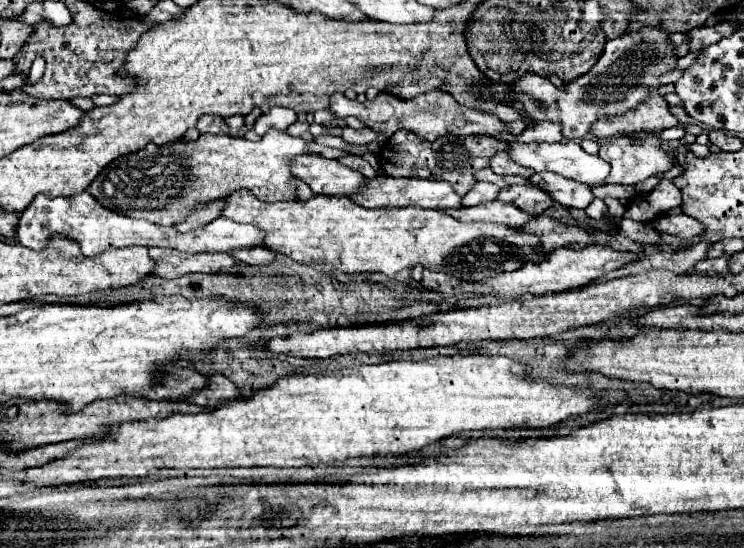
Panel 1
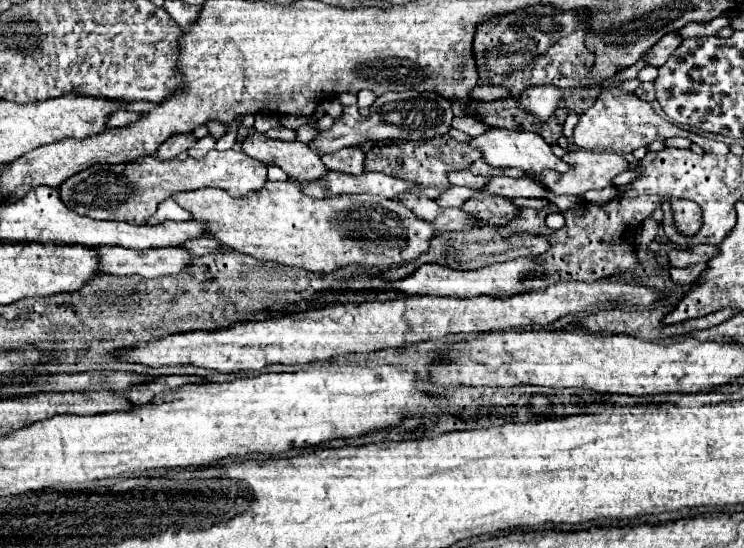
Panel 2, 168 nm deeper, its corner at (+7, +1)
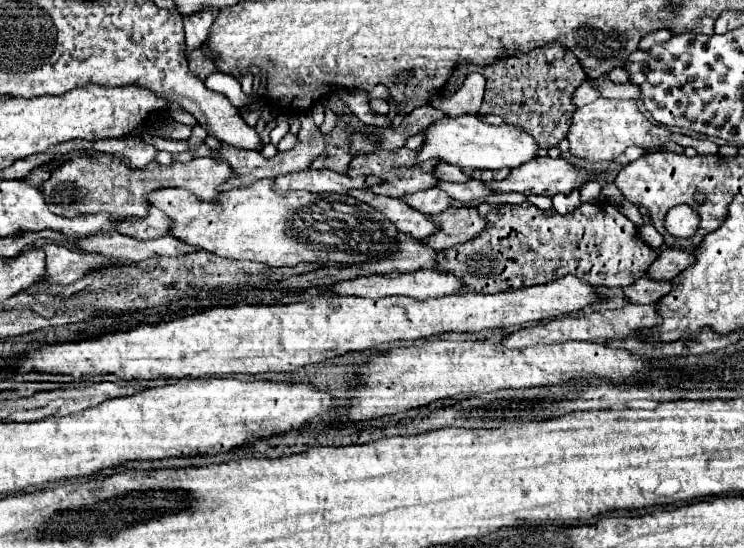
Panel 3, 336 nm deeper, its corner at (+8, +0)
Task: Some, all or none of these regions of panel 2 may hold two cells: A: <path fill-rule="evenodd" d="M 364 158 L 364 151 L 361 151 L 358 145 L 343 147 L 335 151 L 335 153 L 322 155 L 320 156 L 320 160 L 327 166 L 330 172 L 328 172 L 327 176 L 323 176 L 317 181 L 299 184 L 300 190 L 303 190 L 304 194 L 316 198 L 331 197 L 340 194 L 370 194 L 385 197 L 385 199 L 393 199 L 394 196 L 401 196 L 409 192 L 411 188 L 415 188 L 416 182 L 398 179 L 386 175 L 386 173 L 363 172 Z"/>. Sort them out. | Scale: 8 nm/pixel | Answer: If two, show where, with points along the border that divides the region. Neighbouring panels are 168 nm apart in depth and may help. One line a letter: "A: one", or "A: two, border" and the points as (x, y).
A: two, border (330, 171), (336, 170), (352, 174), (360, 174), (362, 171)

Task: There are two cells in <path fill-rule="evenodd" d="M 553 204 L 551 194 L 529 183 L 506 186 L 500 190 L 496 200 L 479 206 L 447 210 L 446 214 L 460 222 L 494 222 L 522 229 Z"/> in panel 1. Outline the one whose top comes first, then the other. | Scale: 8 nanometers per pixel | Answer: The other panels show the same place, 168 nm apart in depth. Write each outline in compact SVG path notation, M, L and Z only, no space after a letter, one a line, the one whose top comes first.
M514 185L502 188L497 196L500 202L511 203L520 210L525 210L532 216L540 216L544 210L555 204L552 201L551 194L546 190L540 189L540 186Z
M499 199L484 202L479 206L447 210L446 214L460 222L494 222L515 229L522 229L535 218L525 210L520 210L511 203L500 202Z

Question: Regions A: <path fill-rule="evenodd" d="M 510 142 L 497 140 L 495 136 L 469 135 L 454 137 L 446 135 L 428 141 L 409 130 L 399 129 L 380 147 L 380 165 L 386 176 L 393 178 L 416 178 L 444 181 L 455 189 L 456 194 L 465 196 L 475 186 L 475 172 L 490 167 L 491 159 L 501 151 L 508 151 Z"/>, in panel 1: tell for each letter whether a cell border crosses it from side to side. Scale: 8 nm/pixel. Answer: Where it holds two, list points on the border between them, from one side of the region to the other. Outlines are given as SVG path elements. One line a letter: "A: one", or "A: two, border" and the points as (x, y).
A: one

